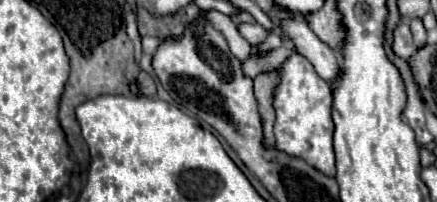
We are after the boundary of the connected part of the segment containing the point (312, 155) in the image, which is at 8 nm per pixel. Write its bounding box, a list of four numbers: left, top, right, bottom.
[273,55,335,177]

